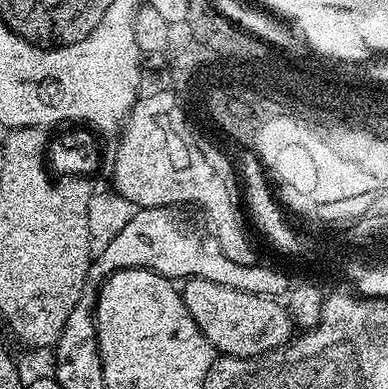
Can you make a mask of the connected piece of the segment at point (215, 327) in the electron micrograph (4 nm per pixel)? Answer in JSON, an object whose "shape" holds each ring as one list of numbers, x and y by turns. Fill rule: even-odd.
{"shape":[[189,278,183,281,182,295,190,318,202,330,202,334,225,356,264,356,275,348,281,348,294,336,292,316,279,299,258,294,246,294,242,290,230,290,230,286,218,286,218,282]]}

